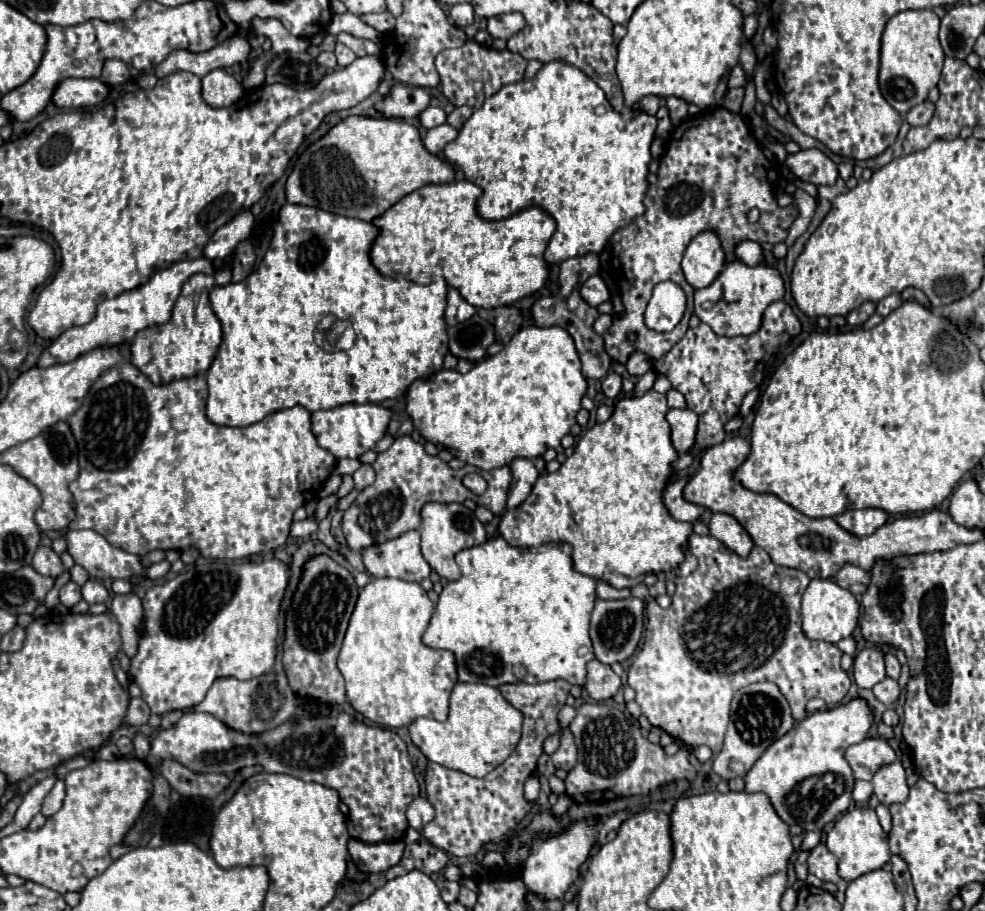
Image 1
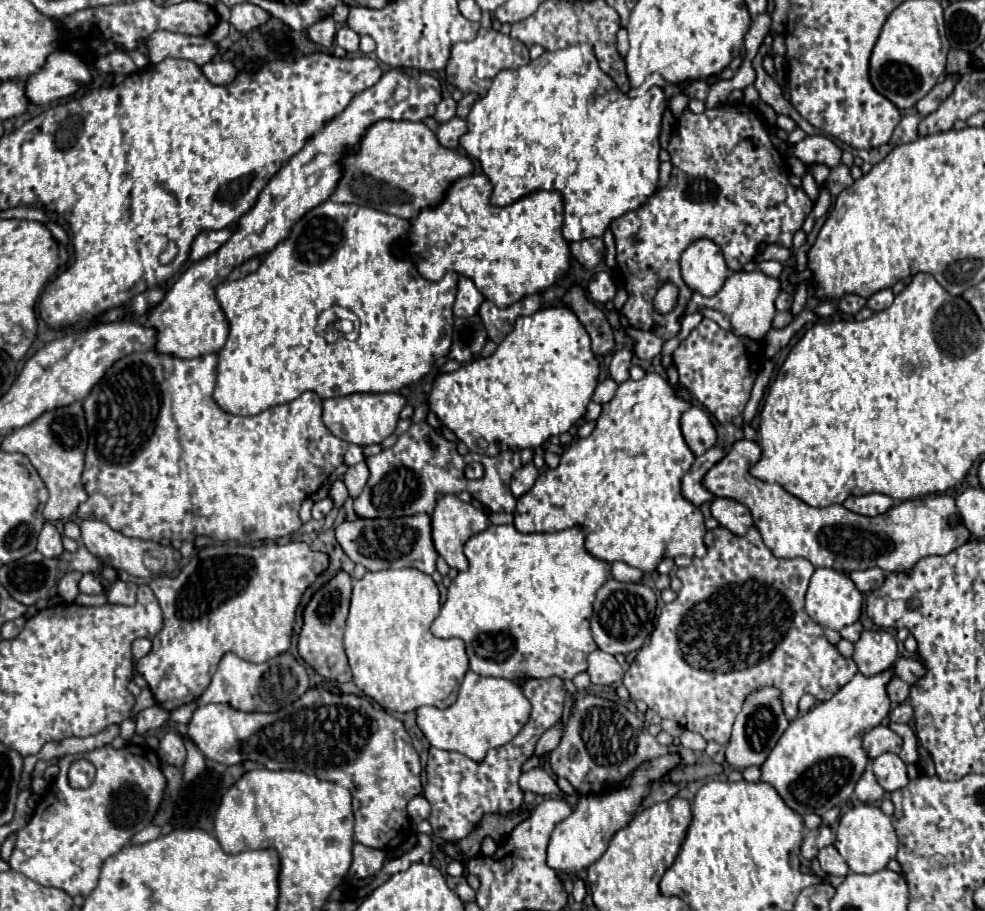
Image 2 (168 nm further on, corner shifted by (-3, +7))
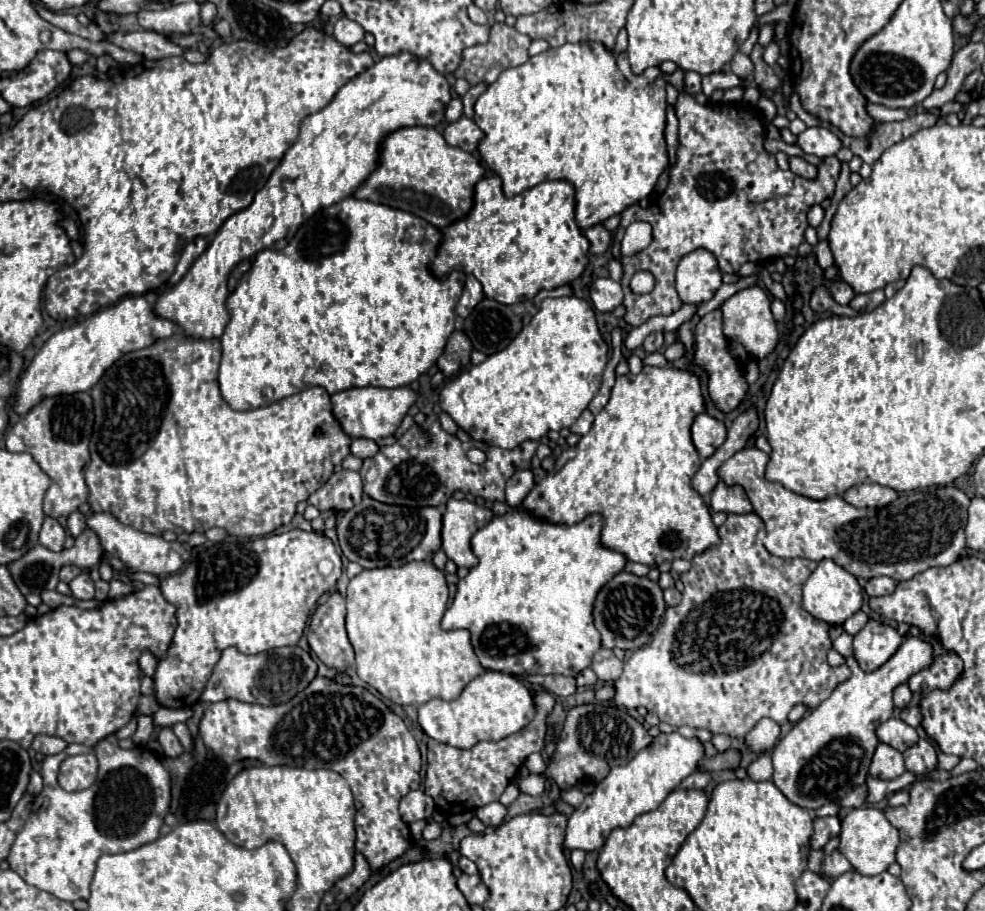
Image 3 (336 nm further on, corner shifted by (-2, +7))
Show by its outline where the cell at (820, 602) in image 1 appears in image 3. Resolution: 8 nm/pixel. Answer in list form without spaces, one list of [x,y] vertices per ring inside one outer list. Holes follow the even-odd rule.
[[[820,561],[818,567],[814,569],[814,573],[804,583],[802,605],[812,617],[816,617],[816,619],[820,619],[828,625],[842,625],[848,617],[852,617],[856,611],[860,611],[860,607],[862,607],[862,587],[860,587],[860,583],[856,581],[854,575],[846,573],[834,561]]]

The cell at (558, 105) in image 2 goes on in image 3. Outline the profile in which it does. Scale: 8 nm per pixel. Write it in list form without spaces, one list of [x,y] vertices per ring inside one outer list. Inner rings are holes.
[[[566,43],[530,57],[520,67],[504,69],[478,97],[474,123],[484,131],[478,153],[502,179],[504,195],[514,197],[544,181],[568,181],[576,191],[576,223],[582,231],[648,197],[658,175],[668,165],[664,141],[666,83],[656,79],[644,89],[632,87],[618,71],[614,55],[602,43]]]

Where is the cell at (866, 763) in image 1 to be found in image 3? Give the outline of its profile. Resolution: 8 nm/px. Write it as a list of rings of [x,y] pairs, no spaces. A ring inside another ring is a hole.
[[[892,717],[892,719],[884,721],[882,725],[878,725],[876,737],[878,737],[880,743],[886,743],[886,745],[898,749],[900,753],[906,751],[906,747],[910,747],[910,745],[914,745],[918,741],[916,729],[910,727],[910,725],[906,725],[898,717]]]

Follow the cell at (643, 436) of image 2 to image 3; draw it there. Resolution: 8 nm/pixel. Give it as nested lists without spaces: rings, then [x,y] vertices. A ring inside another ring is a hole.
[[[644,365],[638,375],[628,373],[616,377],[610,401],[596,415],[592,429],[574,447],[560,453],[554,469],[534,485],[520,509],[558,525],[574,525],[588,515],[598,513],[604,517],[602,545],[622,553],[628,561],[644,563],[648,567],[678,557],[692,559],[694,555],[704,553],[708,547],[718,545],[718,531],[702,497],[690,485],[690,477],[700,467],[700,457],[690,437],[690,425],[698,413],[704,413],[704,399],[698,377],[690,371]]]

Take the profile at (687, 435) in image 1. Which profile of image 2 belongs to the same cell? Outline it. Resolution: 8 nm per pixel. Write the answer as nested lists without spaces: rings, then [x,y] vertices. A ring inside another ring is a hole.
[[[691,407],[687,413],[683,413],[681,427],[683,437],[695,455],[703,455],[717,441],[717,431],[711,423],[711,417],[699,407]]]

